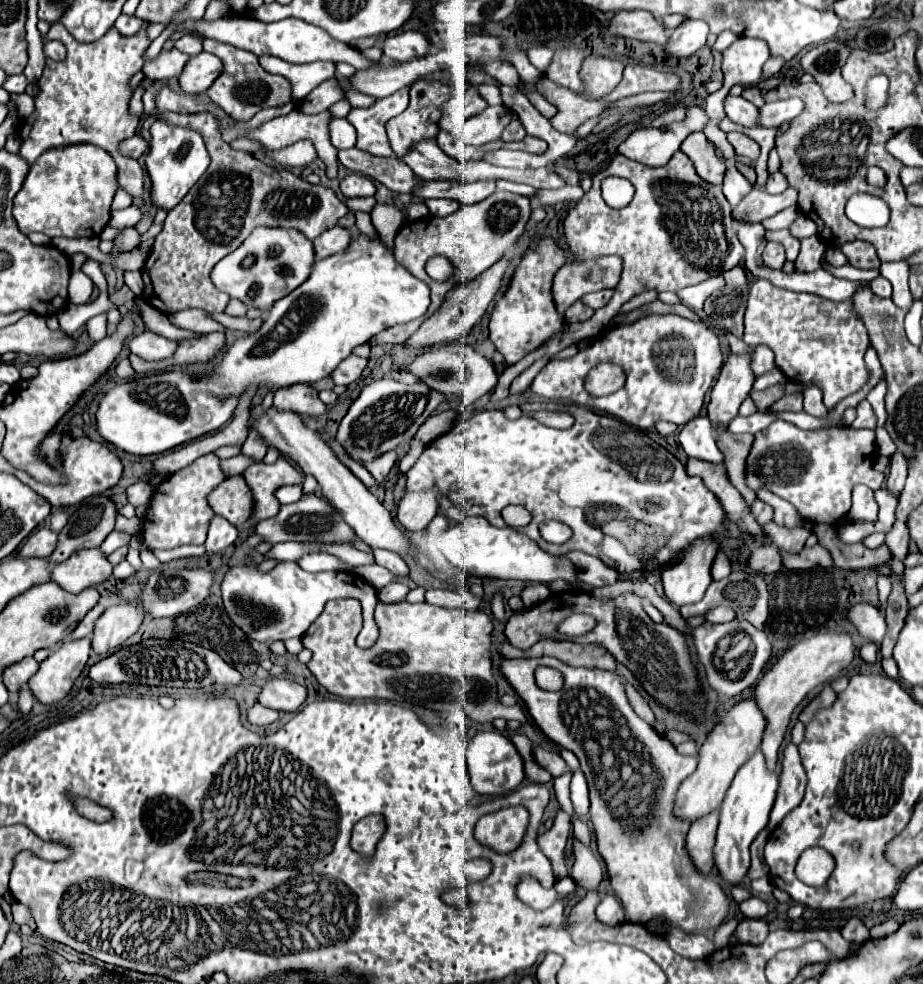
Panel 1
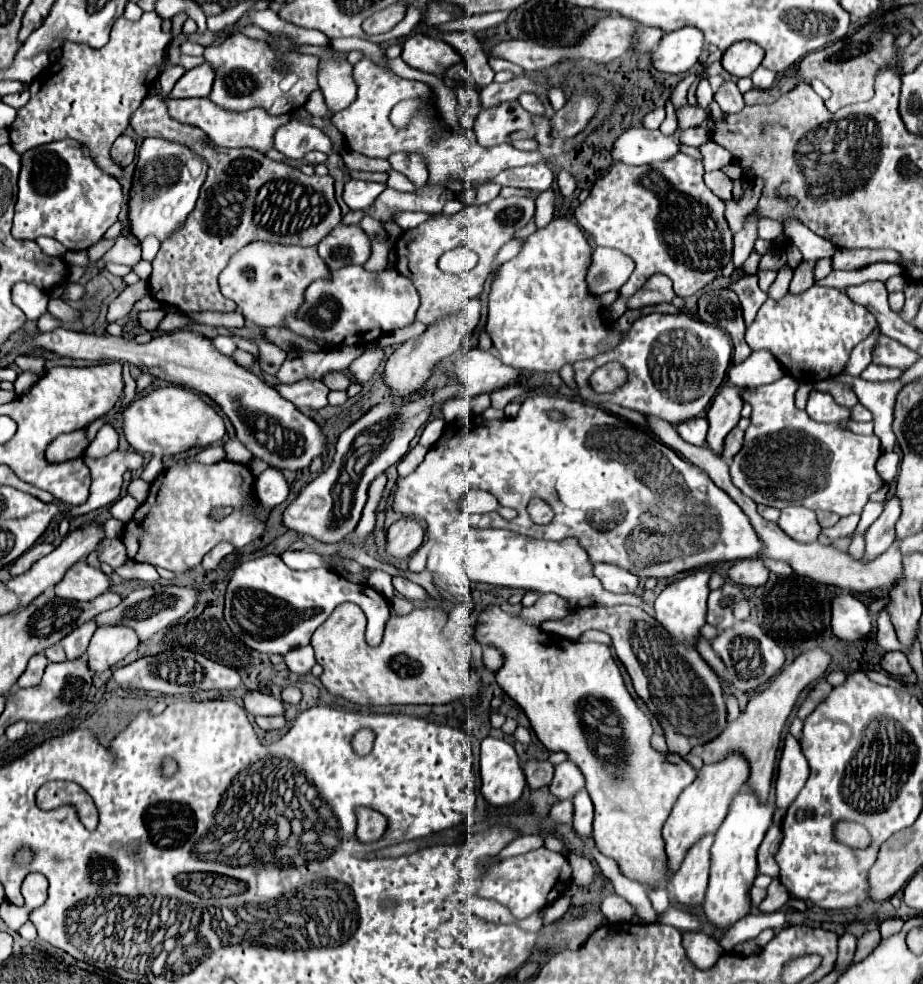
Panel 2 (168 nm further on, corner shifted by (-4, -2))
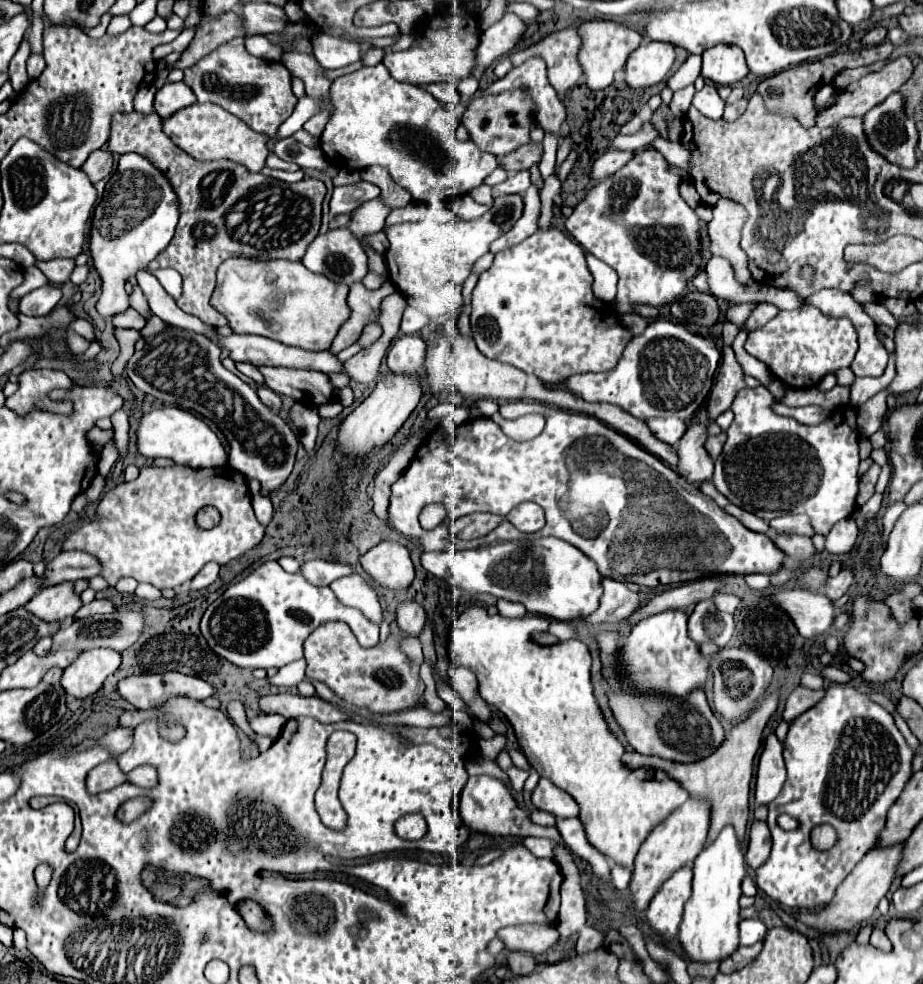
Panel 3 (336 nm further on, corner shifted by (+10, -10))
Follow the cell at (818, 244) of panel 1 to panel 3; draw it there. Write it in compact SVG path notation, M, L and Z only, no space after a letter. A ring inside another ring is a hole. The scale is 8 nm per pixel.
M761 304L757 310L753 310L753 314L749 316L749 320L747 320L747 328L751 330L751 328L755 328L755 326L763 326L769 318L773 318L775 314L779 312L779 308L777 306L773 306L773 304Z

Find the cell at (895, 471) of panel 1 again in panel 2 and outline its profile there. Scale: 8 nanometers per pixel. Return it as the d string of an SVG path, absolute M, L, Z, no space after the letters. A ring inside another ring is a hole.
M891 498L885 504L883 514L869 526L869 530L865 532L865 554L863 554L863 562L871 562L871 558L883 554L895 540L895 524L899 520L901 508L899 508L899 500Z

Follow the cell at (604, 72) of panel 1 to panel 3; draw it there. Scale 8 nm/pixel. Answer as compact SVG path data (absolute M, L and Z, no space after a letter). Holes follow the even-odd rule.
M529 142L521 148L517 148L513 154L507 154L503 158L503 166L509 172L517 172L517 170L529 170L533 164L539 164L543 158L543 144L537 142Z

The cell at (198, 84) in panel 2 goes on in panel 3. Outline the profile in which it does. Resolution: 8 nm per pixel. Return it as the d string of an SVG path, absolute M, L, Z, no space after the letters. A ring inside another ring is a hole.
M167 82L157 94L155 94L155 112L161 116L161 118L167 118L171 116L173 112L185 108L185 106L191 106L195 100L195 94L193 90L185 84L185 82Z

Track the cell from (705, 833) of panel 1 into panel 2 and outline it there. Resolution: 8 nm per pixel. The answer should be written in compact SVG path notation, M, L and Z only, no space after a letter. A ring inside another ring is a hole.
M713 834L703 836L685 856L681 868L667 882L667 892L673 902L695 908L703 902L707 880L709 880L709 848L713 844Z

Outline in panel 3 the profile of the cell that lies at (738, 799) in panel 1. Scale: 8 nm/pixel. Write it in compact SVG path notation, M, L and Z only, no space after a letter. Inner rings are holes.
M725 826L719 836L705 846L693 862L693 894L685 902L679 942L695 962L723 960L739 946L739 898L745 878L745 854L733 826Z

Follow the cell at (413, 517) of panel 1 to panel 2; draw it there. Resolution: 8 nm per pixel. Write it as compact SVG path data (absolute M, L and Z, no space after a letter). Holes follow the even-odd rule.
M401 518L387 530L385 554L395 560L405 560L423 544L425 530L413 518Z

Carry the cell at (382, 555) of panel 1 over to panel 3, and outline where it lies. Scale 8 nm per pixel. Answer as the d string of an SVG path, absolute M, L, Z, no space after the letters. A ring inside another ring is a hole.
M403 600L397 608L397 624L409 636L419 636L425 624L425 608L415 600Z

